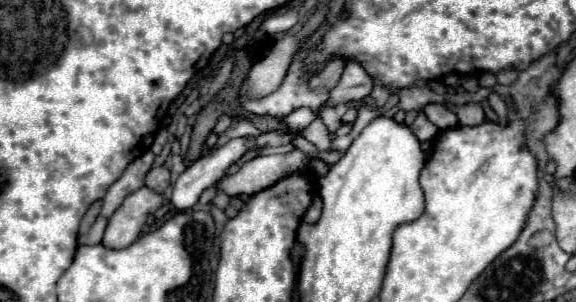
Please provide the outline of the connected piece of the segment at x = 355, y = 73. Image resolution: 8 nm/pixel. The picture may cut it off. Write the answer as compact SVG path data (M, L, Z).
M349 62L341 74L339 84L331 90L327 106L359 102L361 98L371 94L371 90L373 90L373 80L367 76L367 72L359 64Z

